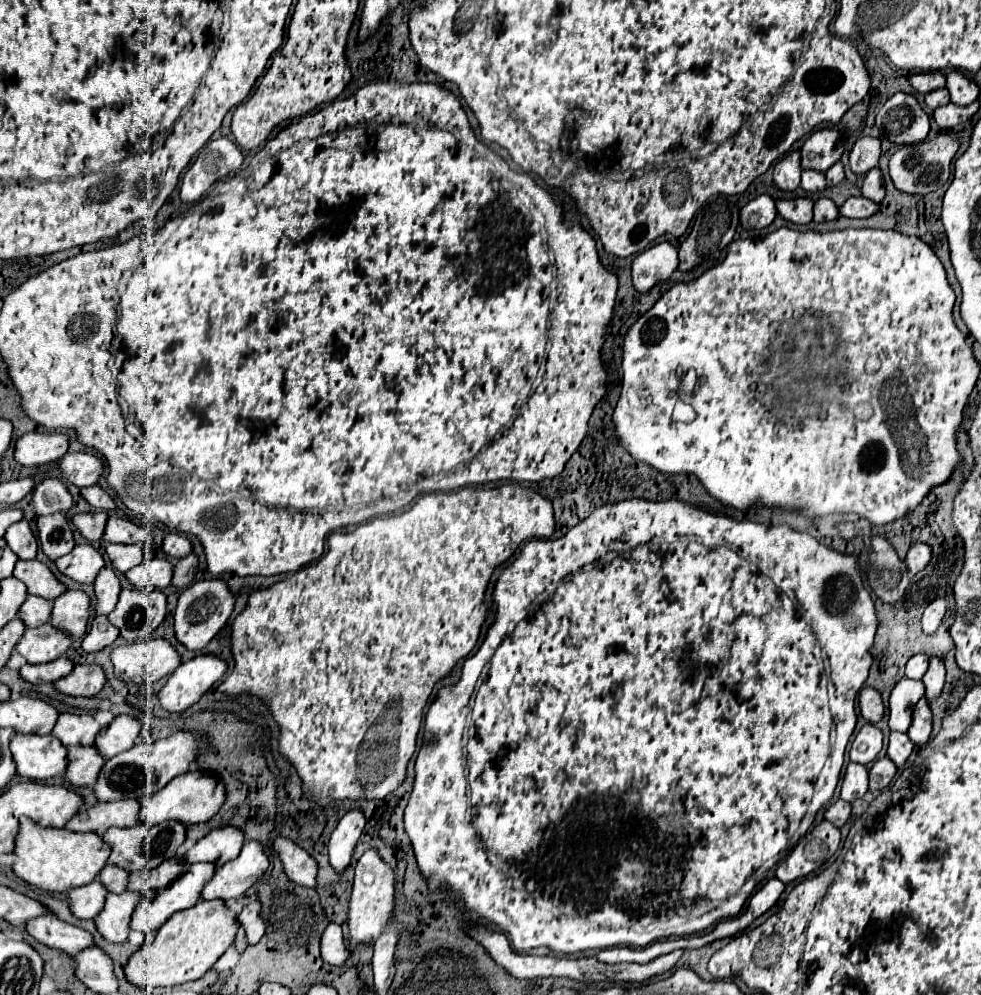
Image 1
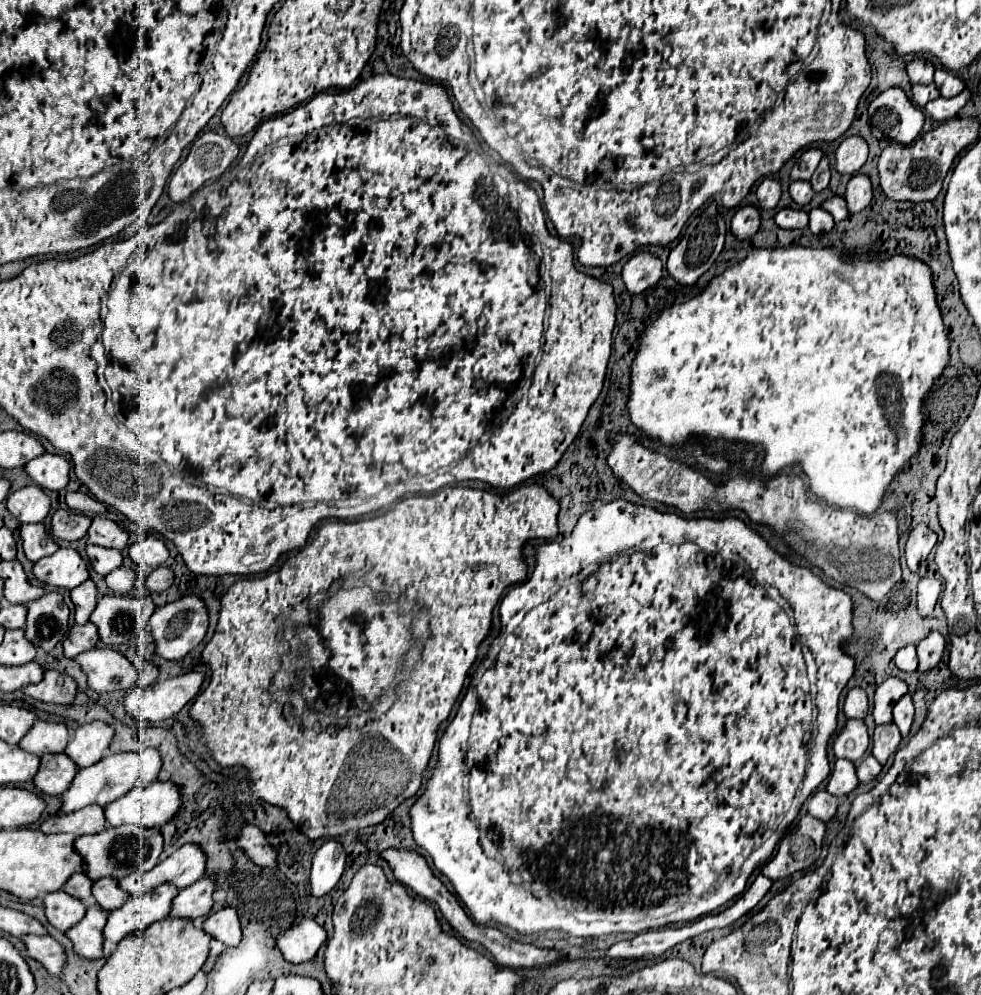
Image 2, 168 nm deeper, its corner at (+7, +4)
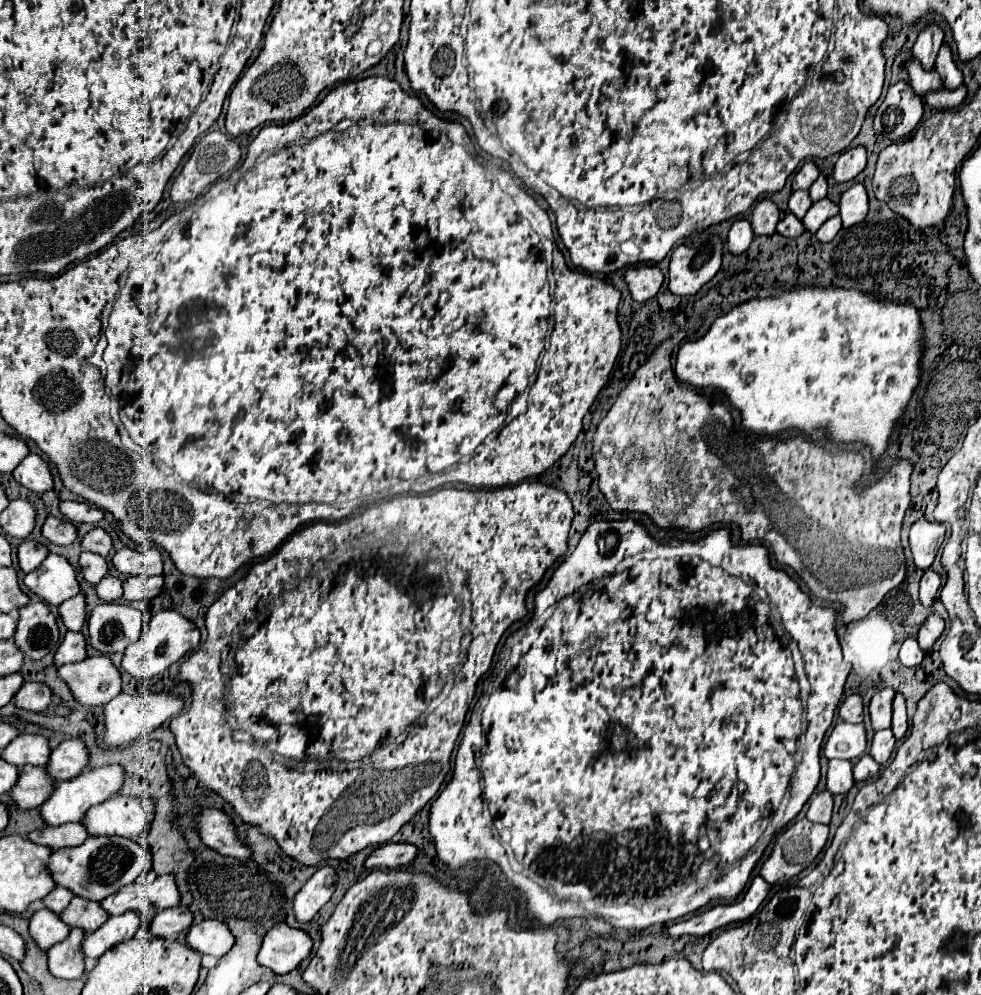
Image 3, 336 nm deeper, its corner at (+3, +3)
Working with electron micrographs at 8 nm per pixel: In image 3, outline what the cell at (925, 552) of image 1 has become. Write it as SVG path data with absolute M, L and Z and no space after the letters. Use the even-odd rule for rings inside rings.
M916 520L910 528L910 548L914 556L914 564L920 570L930 568L938 548L942 546L946 536L946 528L936 522Z

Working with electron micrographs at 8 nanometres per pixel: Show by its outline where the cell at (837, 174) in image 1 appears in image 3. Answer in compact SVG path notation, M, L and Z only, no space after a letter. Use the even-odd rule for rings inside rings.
M820 174L818 180L812 184L810 188L810 198L816 202L816 200L822 200L828 192L828 182L826 182L826 174Z

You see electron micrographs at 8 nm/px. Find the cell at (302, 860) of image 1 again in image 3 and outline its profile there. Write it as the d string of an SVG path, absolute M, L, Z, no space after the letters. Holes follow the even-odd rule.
M204 808L204 812L198 816L198 828L200 828L202 842L214 848L216 852L238 858L238 860L252 858L252 848L244 846L242 840L238 840L232 818L222 810Z

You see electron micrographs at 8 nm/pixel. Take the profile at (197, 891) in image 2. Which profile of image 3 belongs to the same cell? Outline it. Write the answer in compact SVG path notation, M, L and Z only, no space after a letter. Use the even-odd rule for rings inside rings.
M180 904L174 908L166 908L166 912L158 912L152 920L152 924L148 928L141 926L136 932L134 938L146 938L150 934L154 936L164 936L167 940L176 940L180 932L188 930L192 926L194 920L194 912Z

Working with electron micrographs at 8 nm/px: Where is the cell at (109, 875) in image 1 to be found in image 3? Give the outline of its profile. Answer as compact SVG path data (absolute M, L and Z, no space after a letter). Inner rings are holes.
M58 886L44 898L44 906L54 912L62 912L62 908L66 908L66 904L70 904L72 898L74 898L74 892L70 892L70 888Z

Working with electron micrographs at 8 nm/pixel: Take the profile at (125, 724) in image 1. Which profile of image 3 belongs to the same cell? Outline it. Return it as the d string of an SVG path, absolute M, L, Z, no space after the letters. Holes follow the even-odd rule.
M66 738L62 744L58 744L48 760L48 772L50 776L60 782L60 780L70 780L76 778L90 760L90 752L84 744L82 738Z

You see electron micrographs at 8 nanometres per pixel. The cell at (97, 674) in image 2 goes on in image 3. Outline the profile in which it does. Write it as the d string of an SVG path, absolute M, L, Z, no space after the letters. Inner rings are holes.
M106 654L66 664L58 670L58 674L70 686L74 698L88 706L104 706L122 692L120 672Z

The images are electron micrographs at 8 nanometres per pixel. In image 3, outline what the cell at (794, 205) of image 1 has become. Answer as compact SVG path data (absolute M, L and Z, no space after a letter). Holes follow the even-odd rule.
M786 214L786 218L778 222L776 230L778 230L782 236L786 236L786 238L798 238L800 234L804 234L804 232L806 232L806 228L804 228L802 220L800 220L800 218L796 218L794 214Z

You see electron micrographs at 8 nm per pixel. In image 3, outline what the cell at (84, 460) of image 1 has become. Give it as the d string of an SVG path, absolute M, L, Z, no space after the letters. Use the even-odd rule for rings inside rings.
M28 454L18 464L18 468L12 472L12 476L22 486L26 486L28 490L38 492L38 494L44 494L44 492L54 488L54 478L52 478L52 472L50 472L50 464L38 454Z

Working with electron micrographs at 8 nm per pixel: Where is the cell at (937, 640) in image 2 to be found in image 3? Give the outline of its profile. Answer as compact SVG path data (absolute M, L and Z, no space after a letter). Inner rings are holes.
M932 614L920 628L916 640L920 644L920 648L928 654L932 650L932 646L936 644L936 640L940 638L940 634L944 632L944 620L938 614Z

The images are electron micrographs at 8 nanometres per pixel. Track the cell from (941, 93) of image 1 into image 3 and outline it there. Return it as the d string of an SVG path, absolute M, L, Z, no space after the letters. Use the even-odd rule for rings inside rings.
M914 58L908 62L906 70L910 74L910 84L918 96L924 96L926 92L934 92L934 88L944 88L938 72L936 70L932 70L932 72L922 70L922 66Z

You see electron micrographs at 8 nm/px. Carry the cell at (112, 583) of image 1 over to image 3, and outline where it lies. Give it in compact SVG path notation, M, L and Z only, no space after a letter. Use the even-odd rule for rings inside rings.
M78 594L78 596L72 596L70 600L64 600L58 608L64 624L68 630L80 630L86 622L86 594Z

